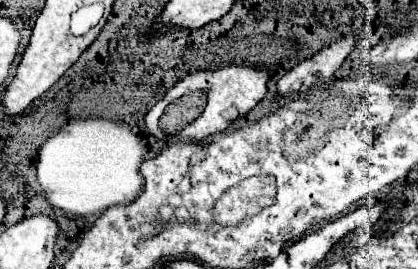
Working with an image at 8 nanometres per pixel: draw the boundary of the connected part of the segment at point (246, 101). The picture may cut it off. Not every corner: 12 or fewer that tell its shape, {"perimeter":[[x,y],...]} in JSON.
{"perimeter":[[227,66],[185,76],[145,116],[159,130],[165,106],[203,92],[207,104],[177,140],[225,132],[267,94],[265,72]]}

